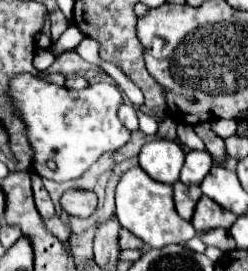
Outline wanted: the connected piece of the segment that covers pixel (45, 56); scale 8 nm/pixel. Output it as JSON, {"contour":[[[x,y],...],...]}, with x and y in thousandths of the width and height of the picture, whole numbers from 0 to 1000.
{"contour":[[[149,181],[141,218],[133,218],[133,240],[141,240],[149,262],[181,262],[214,225],[222,225],[222,210],[214,210],[198,188],[181,188],[181,181]]]}

